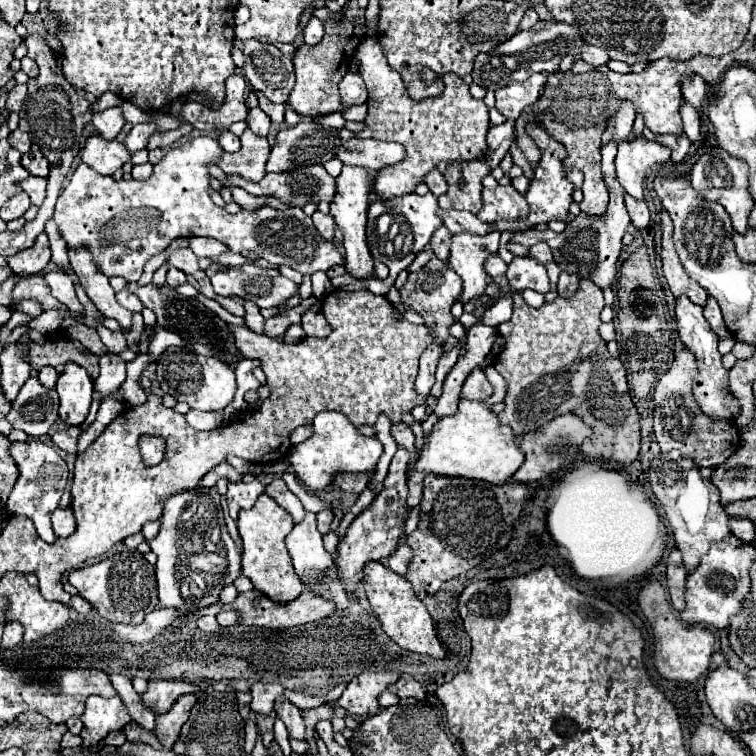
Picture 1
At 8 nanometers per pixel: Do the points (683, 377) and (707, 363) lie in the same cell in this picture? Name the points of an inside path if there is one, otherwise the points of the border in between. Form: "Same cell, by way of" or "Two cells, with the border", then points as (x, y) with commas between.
Two cells, with the border (685, 349), (688, 349), (696, 359), (697, 376), (693, 391), (703, 415), (706, 415), (707, 419), (711, 420), (711, 423), (733, 423)

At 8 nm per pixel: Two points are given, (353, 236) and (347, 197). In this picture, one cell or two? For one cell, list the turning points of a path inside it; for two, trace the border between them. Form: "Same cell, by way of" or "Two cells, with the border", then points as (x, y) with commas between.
Same cell, by way of (345, 210)

